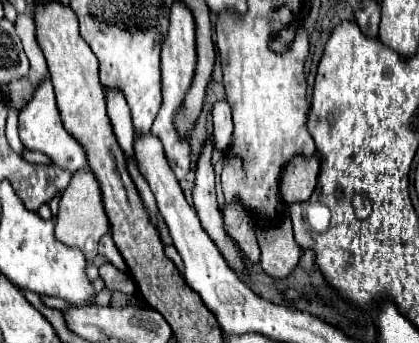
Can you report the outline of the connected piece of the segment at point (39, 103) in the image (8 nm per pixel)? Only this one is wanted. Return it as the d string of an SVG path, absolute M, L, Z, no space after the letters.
M45 77L39 83L39 89L35 89L35 93L31 93L31 101L27 101L27 105L23 105L23 109L19 111L19 137L27 149L49 155L65 171L75 173L87 165L83 147L63 129L51 77Z

